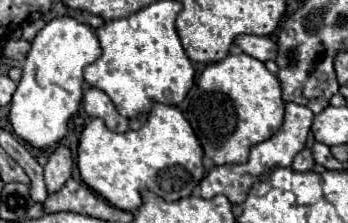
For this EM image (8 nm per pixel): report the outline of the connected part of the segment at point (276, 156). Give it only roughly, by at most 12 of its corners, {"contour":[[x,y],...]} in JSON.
{"contour":[[287,102],[279,132],[255,144],[247,162],[215,166],[201,198],[241,204],[255,182],[291,166],[305,148],[313,112]]}

